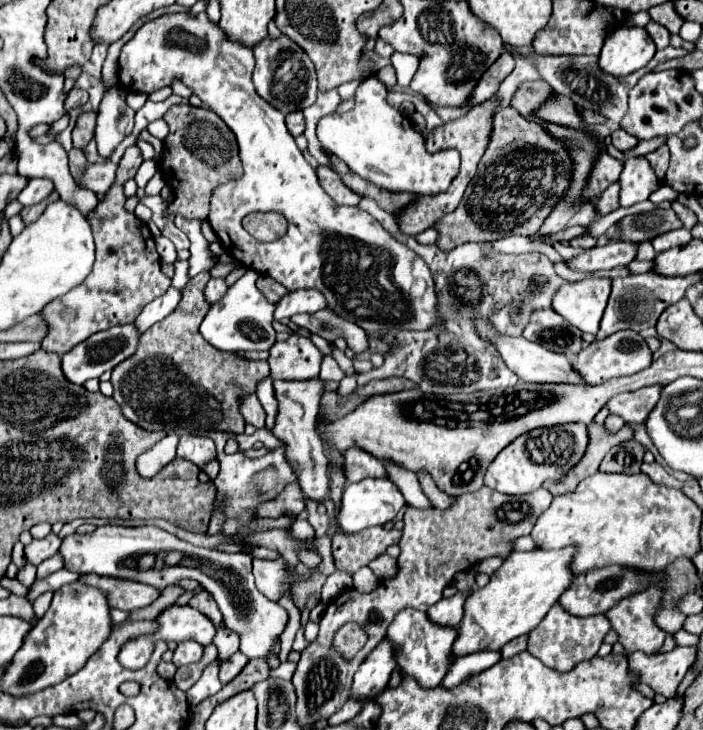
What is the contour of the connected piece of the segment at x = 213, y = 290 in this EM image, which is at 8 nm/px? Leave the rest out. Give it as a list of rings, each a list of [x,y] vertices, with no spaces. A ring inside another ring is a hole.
[[[221,277],[209,279],[209,283],[207,283],[207,287],[205,287],[205,299],[207,299],[209,303],[215,303],[219,297],[223,297],[225,291],[227,291],[225,279],[221,279]]]

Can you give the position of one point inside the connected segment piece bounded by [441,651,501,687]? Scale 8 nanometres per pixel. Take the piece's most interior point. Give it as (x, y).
(472, 664)

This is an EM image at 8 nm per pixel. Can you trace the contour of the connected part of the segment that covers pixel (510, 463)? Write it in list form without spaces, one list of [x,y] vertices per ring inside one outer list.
[[[565,423],[555,427],[533,429],[513,443],[509,443],[489,465],[485,473],[485,485],[501,491],[505,495],[525,495],[533,493],[547,479],[561,479],[569,473],[569,469],[581,459],[589,443],[587,425],[585,423]]]

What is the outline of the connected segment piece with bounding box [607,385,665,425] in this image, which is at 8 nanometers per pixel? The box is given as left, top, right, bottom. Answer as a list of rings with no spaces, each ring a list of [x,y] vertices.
[[[649,385],[631,393],[619,393],[615,395],[607,407],[611,413],[621,415],[627,423],[645,423],[649,413],[655,409],[657,401],[661,399],[661,391],[665,385]]]

